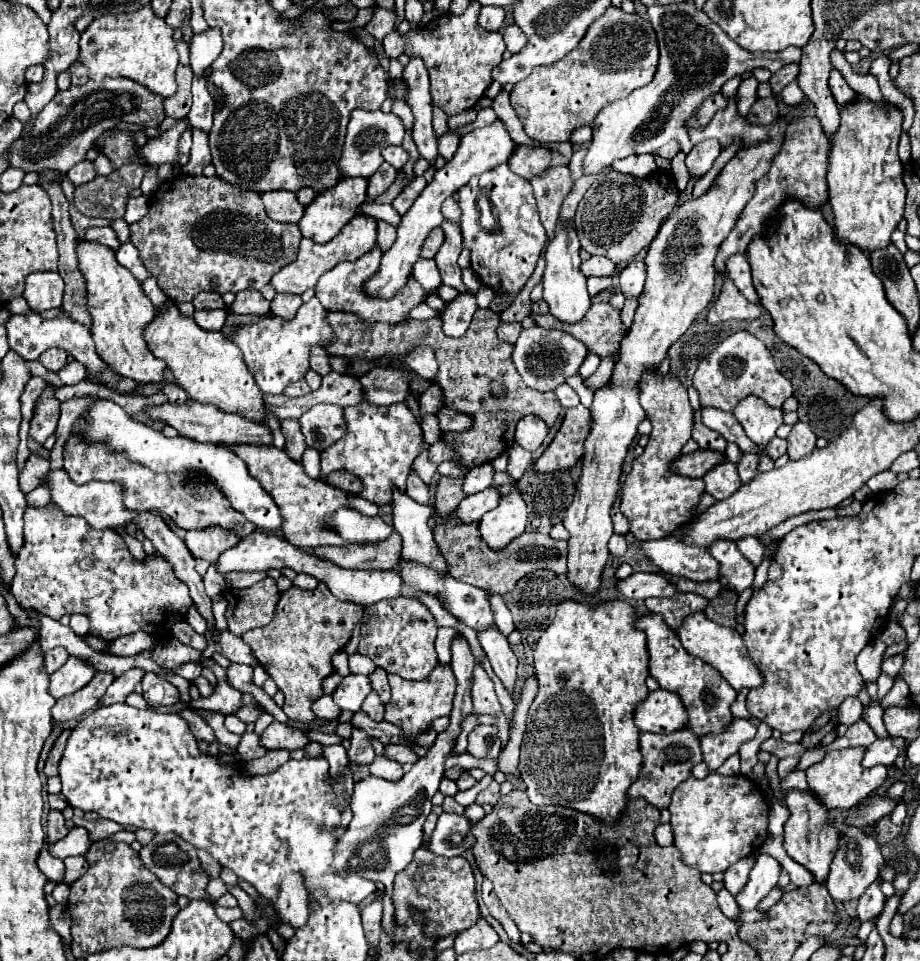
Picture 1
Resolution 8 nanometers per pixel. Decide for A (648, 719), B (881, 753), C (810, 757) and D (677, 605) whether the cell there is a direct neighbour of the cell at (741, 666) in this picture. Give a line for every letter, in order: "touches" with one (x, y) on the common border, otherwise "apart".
A: apart
B: apart
C: apart
D: touches (685, 617)

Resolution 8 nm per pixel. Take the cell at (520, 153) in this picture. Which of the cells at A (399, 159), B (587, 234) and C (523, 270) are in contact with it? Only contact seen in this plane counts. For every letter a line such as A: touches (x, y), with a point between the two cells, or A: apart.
A: apart
B: apart
C: touches (517, 173)

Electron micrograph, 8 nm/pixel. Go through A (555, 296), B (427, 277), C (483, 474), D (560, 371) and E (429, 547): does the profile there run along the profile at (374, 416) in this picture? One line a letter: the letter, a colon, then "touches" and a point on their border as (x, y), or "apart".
A: apart
B: apart
C: apart
D: apart
E: touches (394, 491)

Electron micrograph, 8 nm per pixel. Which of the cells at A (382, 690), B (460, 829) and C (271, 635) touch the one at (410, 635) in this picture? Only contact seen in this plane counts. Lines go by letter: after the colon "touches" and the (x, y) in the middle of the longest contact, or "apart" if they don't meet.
A: touches (382, 669)
B: apart
C: touches (362, 615)

